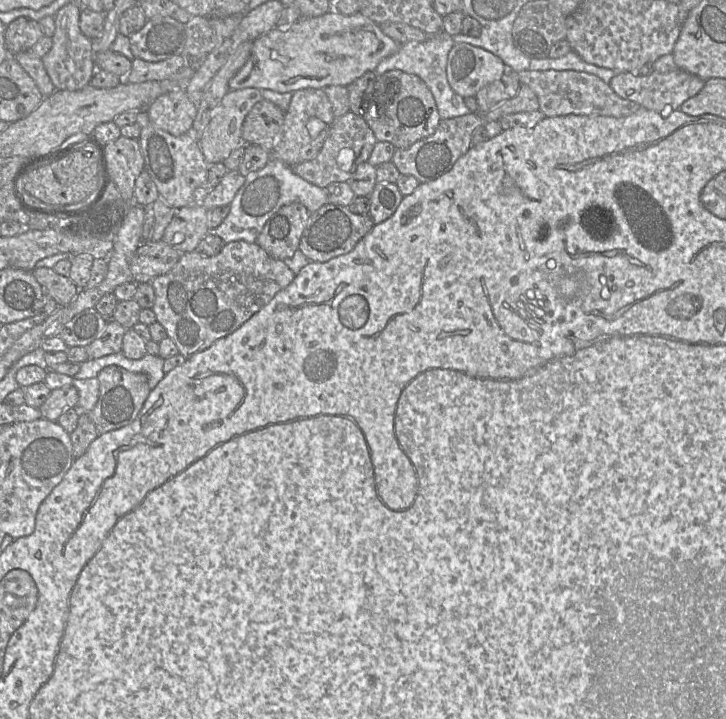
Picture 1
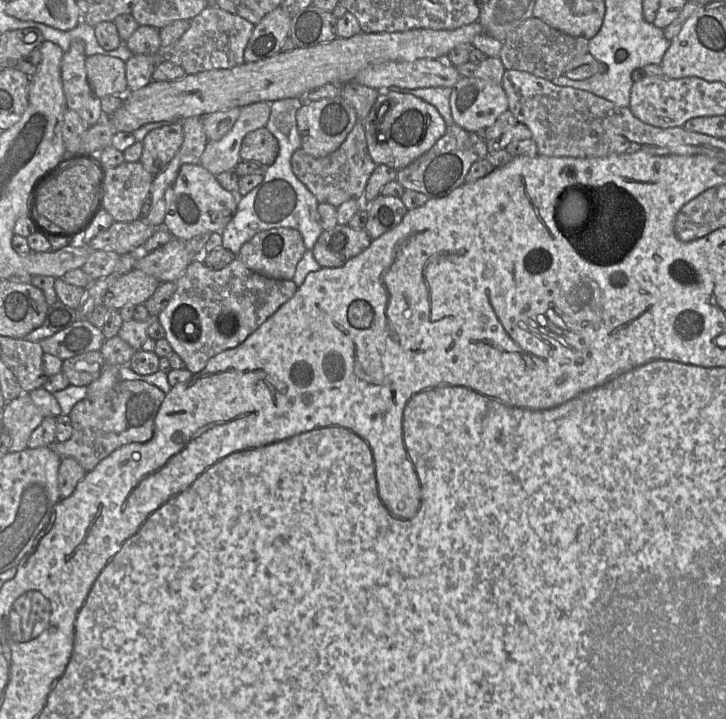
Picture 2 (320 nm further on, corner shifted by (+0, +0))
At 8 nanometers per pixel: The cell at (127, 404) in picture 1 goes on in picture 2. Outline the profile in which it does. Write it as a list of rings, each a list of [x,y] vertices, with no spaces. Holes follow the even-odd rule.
[[[121,380],[106,395],[96,399],[87,398],[79,401],[72,408],[71,419],[73,434],[65,442],[55,442],[50,447],[62,459],[71,457],[76,459],[86,473],[92,471],[100,461],[109,456],[121,446],[131,443],[148,442],[155,431],[155,420],[166,394],[155,385],[142,380]]]

